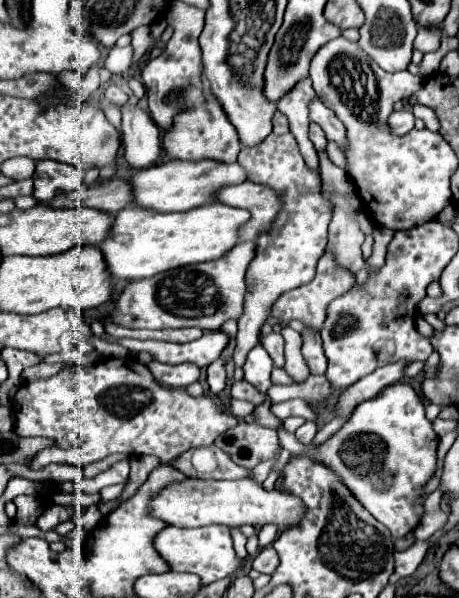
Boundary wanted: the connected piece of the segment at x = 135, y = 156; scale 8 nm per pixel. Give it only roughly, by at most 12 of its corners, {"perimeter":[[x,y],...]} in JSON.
{"perimeter":[[122,104],[122,144],[132,168],[158,162],[160,130],[150,114]]}

